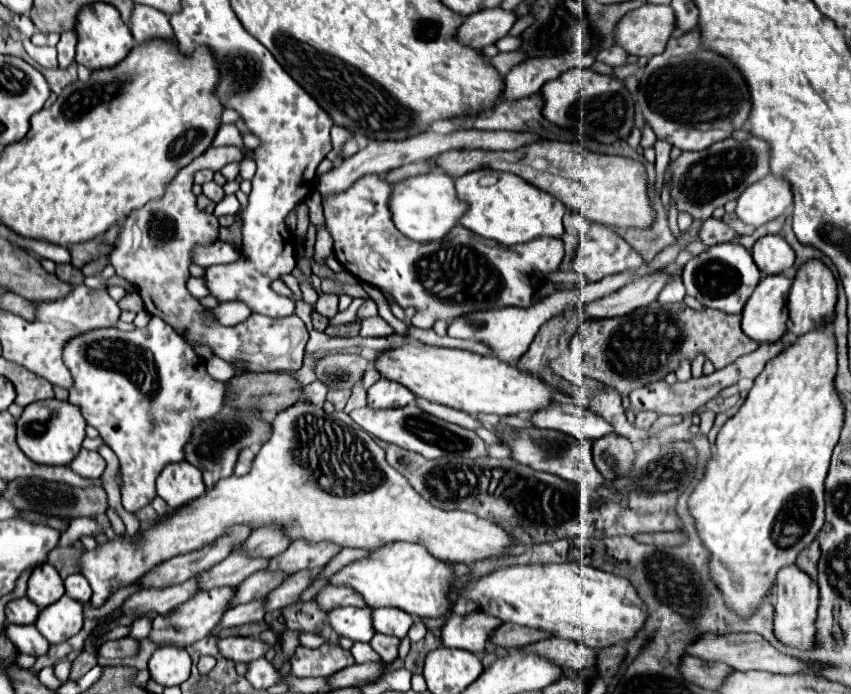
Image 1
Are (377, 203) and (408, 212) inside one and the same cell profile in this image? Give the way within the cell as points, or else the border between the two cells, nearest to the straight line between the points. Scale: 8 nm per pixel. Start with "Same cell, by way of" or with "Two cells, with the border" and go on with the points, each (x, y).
Two cells, with the border (391, 184), (392, 194), (390, 195), (389, 208), (396, 229), (412, 241), (420, 243), (436, 241)

